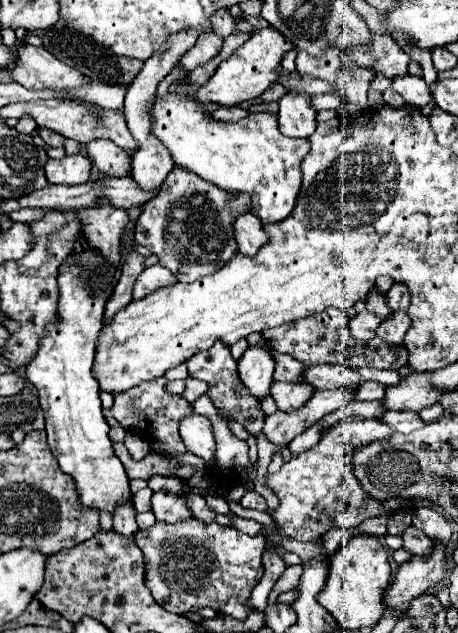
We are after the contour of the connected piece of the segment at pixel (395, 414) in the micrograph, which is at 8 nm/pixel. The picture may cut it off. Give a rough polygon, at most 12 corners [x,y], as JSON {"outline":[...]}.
{"outline":[[388,411],[384,423],[398,433],[412,433],[424,421],[412,411]]}

